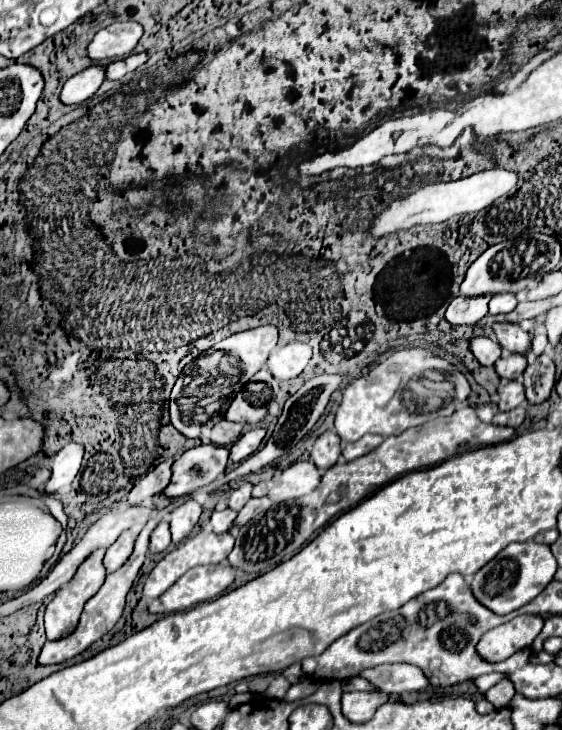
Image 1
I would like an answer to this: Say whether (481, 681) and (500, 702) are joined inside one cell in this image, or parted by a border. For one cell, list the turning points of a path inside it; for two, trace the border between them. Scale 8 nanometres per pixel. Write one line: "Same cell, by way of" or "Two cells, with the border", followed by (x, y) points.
Two cells, with the border (483, 694), (486, 693), (490, 688), (492, 688), (492, 686), (495, 686), (498, 682), (507, 679)

